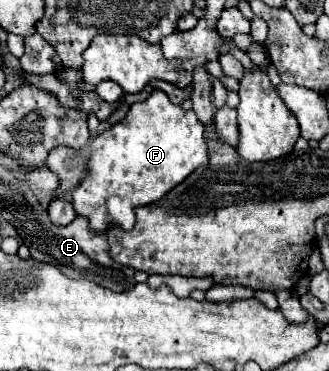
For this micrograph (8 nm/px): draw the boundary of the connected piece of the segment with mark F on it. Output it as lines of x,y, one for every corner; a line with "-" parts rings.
155,89
145,101
133,103
119,123
91,139
87,175
73,191
73,207
77,215
89,219
89,229
93,233
107,233
113,227
119,227
123,231
133,229
137,207
159,201
199,165
209,163
203,131
205,129
193,111
183,111
179,105
173,105
169,97
159,89

